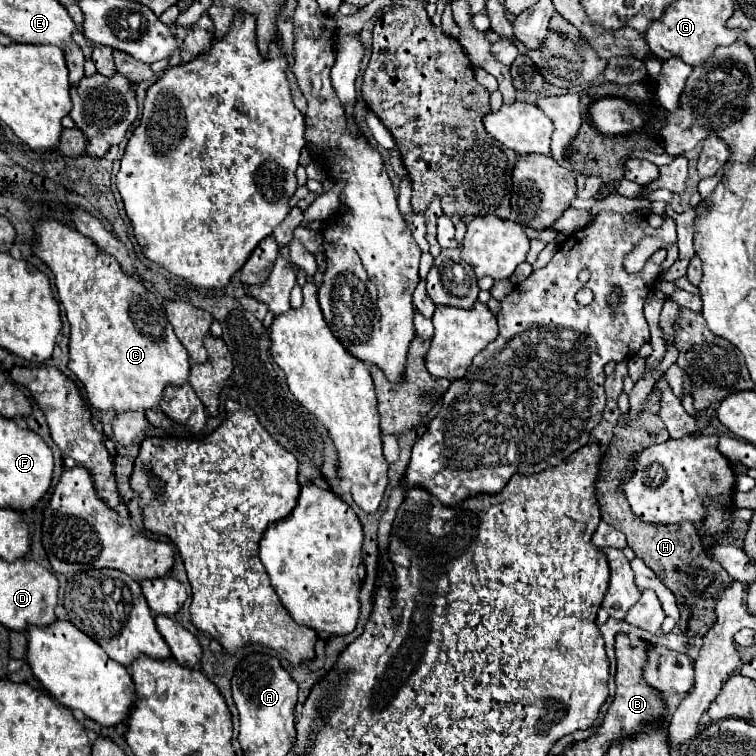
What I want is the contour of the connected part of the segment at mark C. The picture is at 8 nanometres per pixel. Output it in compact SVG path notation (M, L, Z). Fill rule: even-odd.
M39 220L37 234L39 240L35 242L33 252L55 274L57 294L71 324L69 370L81 380L91 406L103 412L113 410L115 414L159 410L163 390L167 386L187 384L191 372L189 352L175 336L173 326L165 316L163 302L153 292L147 292L137 280L129 278L113 256L99 252L99 248L77 230L57 220Z

